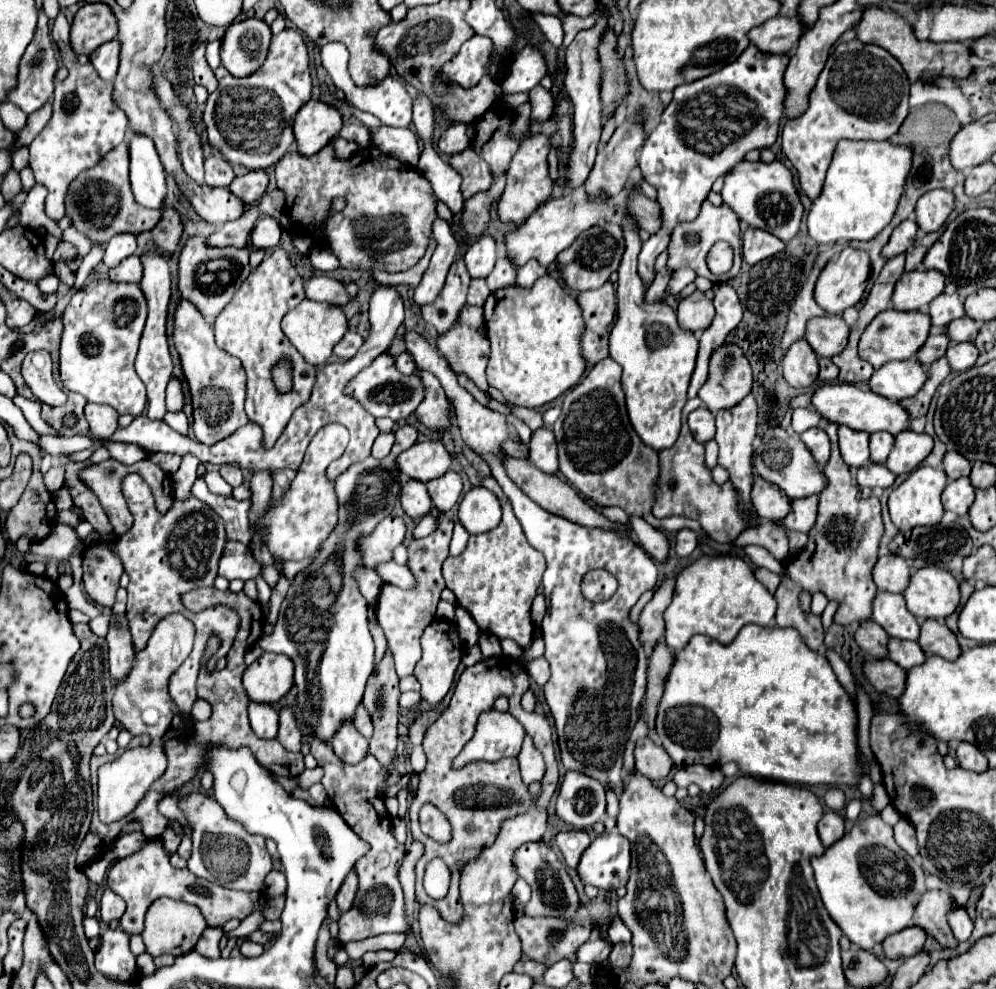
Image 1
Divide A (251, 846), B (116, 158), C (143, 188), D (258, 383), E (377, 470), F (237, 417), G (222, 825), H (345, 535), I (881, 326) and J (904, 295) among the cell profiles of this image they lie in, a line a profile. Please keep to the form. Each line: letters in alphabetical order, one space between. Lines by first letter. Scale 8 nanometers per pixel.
A G
B
C
D
E H
F
I
J

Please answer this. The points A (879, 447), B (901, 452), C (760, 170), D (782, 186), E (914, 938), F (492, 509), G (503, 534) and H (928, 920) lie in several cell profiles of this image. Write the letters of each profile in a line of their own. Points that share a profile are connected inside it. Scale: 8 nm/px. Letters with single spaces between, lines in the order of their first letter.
A
B
C D
E
F
G
H

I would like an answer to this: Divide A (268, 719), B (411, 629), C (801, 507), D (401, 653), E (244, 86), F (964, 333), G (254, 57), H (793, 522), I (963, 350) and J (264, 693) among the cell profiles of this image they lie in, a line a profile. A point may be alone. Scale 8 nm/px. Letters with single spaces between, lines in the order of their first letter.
A
B D
C H
E
F
G
I
J

